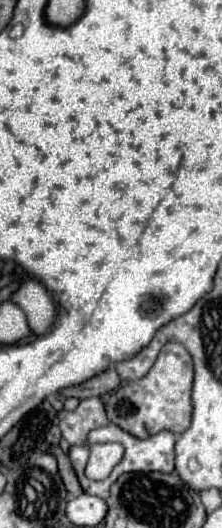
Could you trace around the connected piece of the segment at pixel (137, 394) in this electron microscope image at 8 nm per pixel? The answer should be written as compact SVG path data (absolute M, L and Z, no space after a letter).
M167 343L151 371L131 383L125 383L117 391L111 393L105 409L109 421L119 425L121 429L145 439L147 435L155 435L159 431L183 433L191 423L191 385L193 385L193 361L187 349L181 343Z

